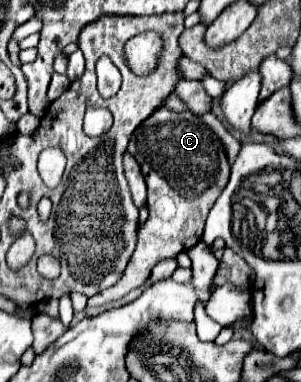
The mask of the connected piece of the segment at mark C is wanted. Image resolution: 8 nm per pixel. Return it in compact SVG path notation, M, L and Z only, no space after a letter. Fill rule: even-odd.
M159 108L135 130L129 142L129 154L135 156L147 180L149 220L139 226L139 242L121 280L113 288L89 298L89 306L103 306L123 298L149 280L157 262L175 258L179 252L187 252L195 246L201 240L205 218L213 202L229 180L231 166L221 140L189 110L177 114L169 108Z

